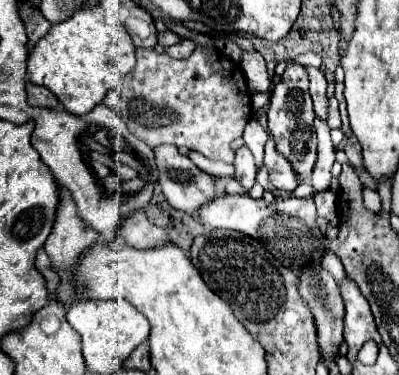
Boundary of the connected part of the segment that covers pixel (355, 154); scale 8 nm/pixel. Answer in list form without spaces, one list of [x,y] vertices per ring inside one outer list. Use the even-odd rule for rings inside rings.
[[[354,136],[348,138],[348,144],[346,144],[346,156],[348,156],[348,162],[352,168],[356,170],[364,170],[364,164],[362,164],[362,148],[358,144],[358,140]]]

